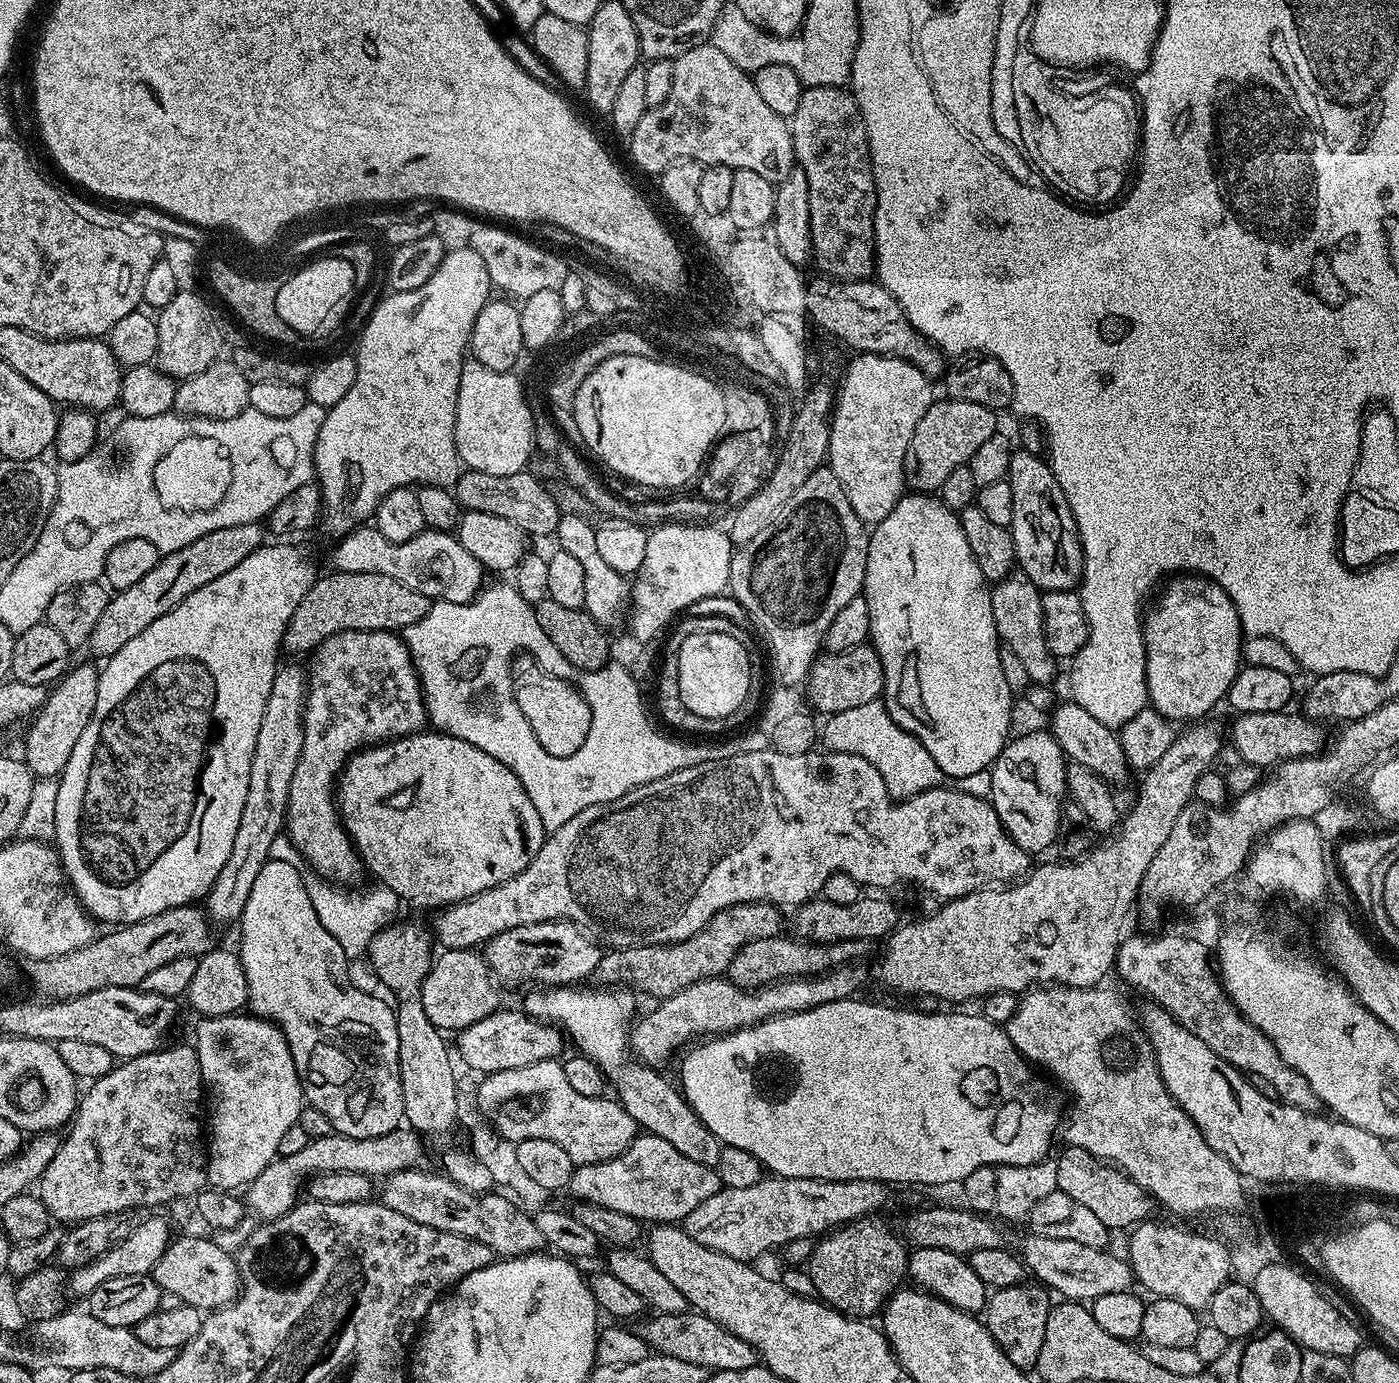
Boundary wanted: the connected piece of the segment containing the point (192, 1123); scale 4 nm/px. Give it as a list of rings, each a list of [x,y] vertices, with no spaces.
[[[191,1043],[176,1044],[165,1052],[153,1050],[145,1056],[135,1056],[133,1060],[117,1063],[106,1075],[87,1085],[88,1093],[81,1095],[78,1100],[76,1115],[67,1129],[68,1137],[63,1137],[59,1150],[54,1154],[50,1166],[41,1174],[38,1181],[38,1195],[40,1201],[46,1206],[49,1217],[53,1221],[70,1220],[79,1222],[100,1217],[111,1217],[118,1212],[124,1212],[127,1208],[152,1208],[155,1204],[168,1204],[171,1200],[184,1200],[195,1197],[197,1192],[203,1192],[208,1184],[208,1161],[202,1130],[208,1124],[208,1111],[210,1100],[206,1095],[206,1085],[201,1078],[201,1068],[198,1062],[198,1054]]]

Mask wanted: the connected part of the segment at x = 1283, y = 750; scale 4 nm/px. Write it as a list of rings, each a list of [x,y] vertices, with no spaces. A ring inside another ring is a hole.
[[[1283,710],[1270,713],[1246,713],[1235,717],[1237,720],[1233,722],[1232,728],[1230,724],[1230,743],[1234,746],[1234,750],[1238,750],[1238,754],[1242,754],[1245,764],[1268,770],[1284,760],[1316,756],[1324,751],[1325,725],[1309,720],[1303,714],[1291,716],[1289,712]]]

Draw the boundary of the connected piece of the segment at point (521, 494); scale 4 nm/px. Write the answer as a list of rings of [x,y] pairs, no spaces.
[[[473,470],[461,471],[454,489],[456,501],[460,503],[461,509],[469,512],[482,510],[482,514],[507,518],[529,537],[551,537],[560,521],[562,508],[556,505],[556,500],[548,493],[547,486],[538,477],[531,476],[529,472],[523,470],[516,474],[493,475]]]

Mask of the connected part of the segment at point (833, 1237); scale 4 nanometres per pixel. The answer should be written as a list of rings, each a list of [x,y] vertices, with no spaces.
[[[879,1215],[863,1216],[861,1220],[852,1220],[835,1230],[829,1231],[812,1249],[812,1255],[806,1261],[808,1276],[816,1287],[815,1295],[828,1307],[843,1312],[853,1318],[872,1318],[879,1313],[888,1299],[905,1283],[908,1276],[908,1257],[910,1248],[903,1239],[892,1233],[892,1228]]]

